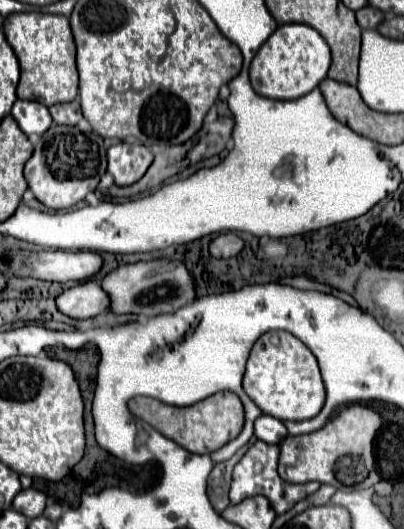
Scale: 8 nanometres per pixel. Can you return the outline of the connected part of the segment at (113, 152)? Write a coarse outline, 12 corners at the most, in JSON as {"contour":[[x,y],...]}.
{"contour":[[145,145],[109,147],[107,171],[115,183],[133,185],[153,163]]}

